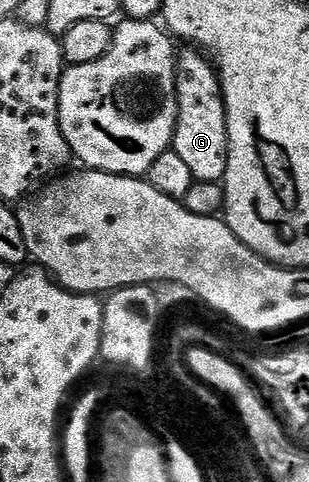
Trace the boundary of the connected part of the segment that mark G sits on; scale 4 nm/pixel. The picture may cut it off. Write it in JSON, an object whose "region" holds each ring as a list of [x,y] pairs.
{"region":[[[196,50],[184,51],[176,58],[178,122],[172,148],[190,166],[195,181],[220,182],[226,174],[228,161],[228,123],[220,78],[216,75],[213,61],[207,55]]]}

